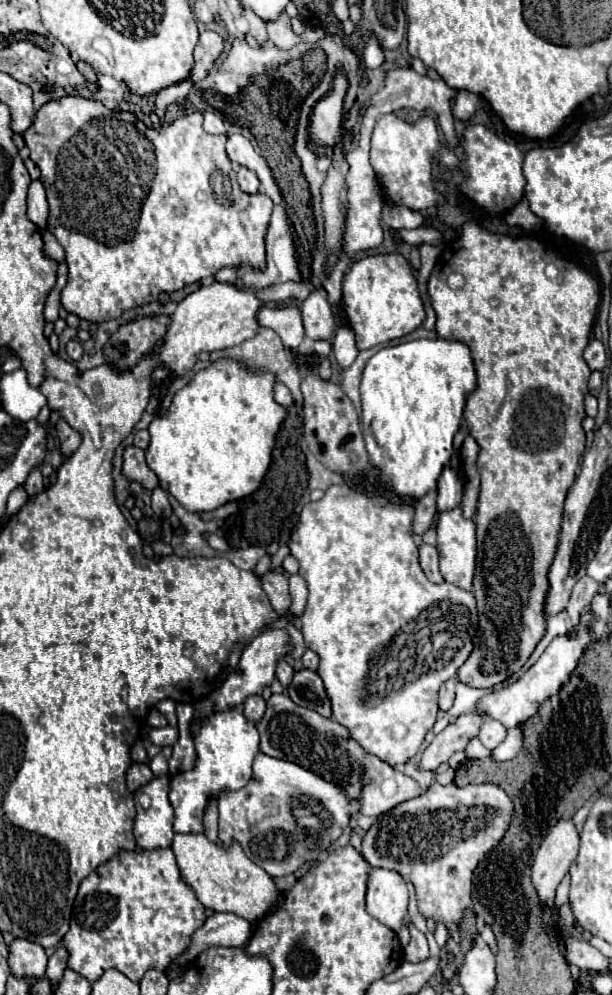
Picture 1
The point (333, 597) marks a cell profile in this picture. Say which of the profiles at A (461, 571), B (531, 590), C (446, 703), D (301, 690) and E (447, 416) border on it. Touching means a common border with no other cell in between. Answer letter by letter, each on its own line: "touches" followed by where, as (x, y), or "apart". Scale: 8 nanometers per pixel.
A: touches (457, 585)
B: touches (475, 636)
C: touches (438, 691)
D: touches (325, 691)
E: touches (396, 497)

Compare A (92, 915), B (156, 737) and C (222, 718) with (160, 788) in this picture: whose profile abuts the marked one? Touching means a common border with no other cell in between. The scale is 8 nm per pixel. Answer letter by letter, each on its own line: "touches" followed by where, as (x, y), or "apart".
A: touches (157, 847)
B: apart
C: touches (171, 805)

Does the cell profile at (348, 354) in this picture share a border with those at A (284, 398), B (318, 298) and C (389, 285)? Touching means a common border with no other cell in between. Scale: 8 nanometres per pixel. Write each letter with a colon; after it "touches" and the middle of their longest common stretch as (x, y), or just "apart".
A: apart
B: touches (334, 332)
C: touches (354, 335)

